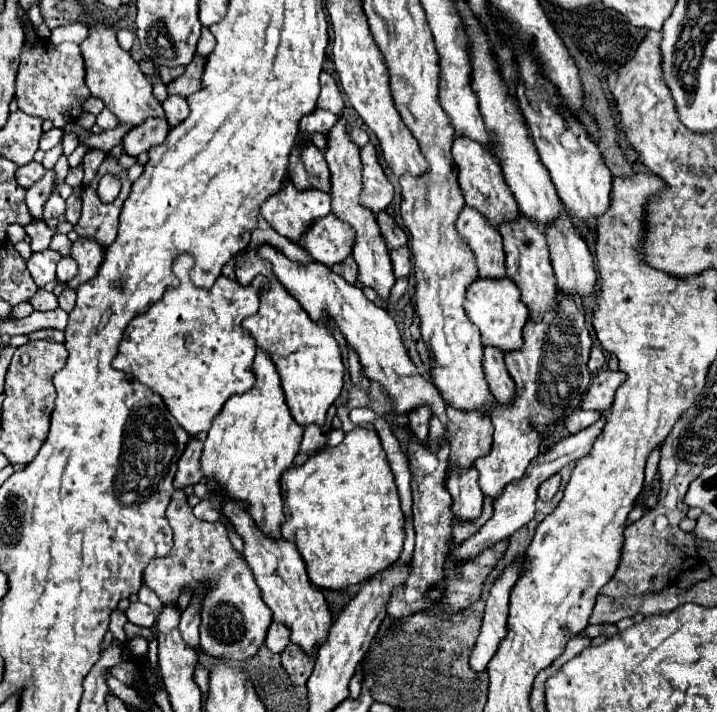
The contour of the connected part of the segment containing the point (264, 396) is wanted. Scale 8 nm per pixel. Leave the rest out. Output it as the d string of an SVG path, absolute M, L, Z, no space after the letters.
M257 350L253 372L257 376L255 386L245 394L231 396L213 420L203 444L201 468L207 484L213 482L213 486L209 486L209 502L213 510L219 512L219 520L229 530L235 528L223 514L223 502L233 500L245 504L247 514L255 520L263 534L273 540L281 540L281 524L285 518L281 476L293 466L293 460L299 454L303 430L291 418L291 414L287 414L287 404L283 402L283 390L279 386L279 374L263 350Z

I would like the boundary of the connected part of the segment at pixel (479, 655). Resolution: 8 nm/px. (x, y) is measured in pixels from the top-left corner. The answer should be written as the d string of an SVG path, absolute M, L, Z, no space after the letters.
M521 560L515 566L509 566L499 582L491 588L491 598L485 606L485 618L481 626L481 634L477 638L475 650L471 652L471 668L481 672L487 668L489 660L497 652L499 642L505 638L505 622L507 622L507 604L509 604L509 592L513 584L517 582L521 572Z

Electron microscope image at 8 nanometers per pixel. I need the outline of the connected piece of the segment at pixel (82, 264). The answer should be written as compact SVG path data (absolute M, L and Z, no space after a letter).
M79 236L71 246L71 256L79 264L79 274L73 280L69 280L67 284L69 284L69 288L77 288L97 274L97 268L103 262L103 248L93 238Z

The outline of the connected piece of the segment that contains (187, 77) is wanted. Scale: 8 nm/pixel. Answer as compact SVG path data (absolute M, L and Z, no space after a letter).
M197 56L193 58L193 62L185 68L185 72L175 78L173 82L167 84L167 92L169 94L177 94L177 96L189 96L195 90L201 88L201 74L203 74L203 66L205 66L205 58Z

